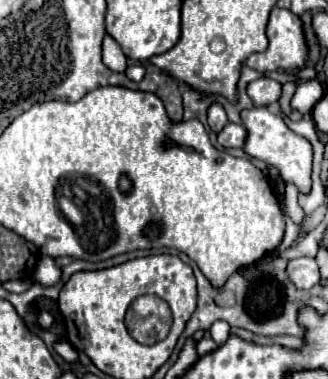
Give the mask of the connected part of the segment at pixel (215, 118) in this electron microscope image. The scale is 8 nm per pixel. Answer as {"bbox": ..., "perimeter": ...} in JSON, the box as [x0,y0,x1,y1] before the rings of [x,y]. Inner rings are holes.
{"bbox":[208,104,228,134],"perimeter":[[[218,104],[210,106],[210,110],[208,110],[208,124],[210,124],[212,132],[216,132],[216,134],[220,132],[220,128],[224,128],[228,124],[228,118],[226,118],[226,112],[224,112],[222,106],[218,106]]]}

